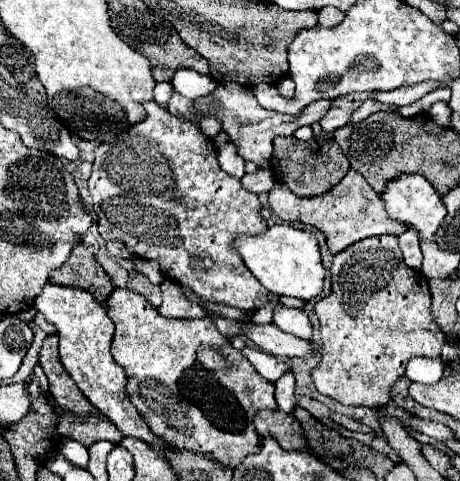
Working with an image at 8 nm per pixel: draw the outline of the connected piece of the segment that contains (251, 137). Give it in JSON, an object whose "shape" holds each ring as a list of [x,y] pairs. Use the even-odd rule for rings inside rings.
{"shape":[[[219,83],[217,89],[209,97],[203,97],[203,99],[195,101],[195,111],[199,113],[199,117],[211,115],[209,113],[211,103],[217,105],[217,109],[219,109],[217,117],[223,123],[223,131],[239,147],[239,155],[245,161],[255,161],[259,167],[269,167],[269,163],[271,163],[271,143],[277,135],[293,135],[299,127],[317,123],[327,113],[327,109],[331,107],[331,101],[313,101],[313,105],[307,105],[297,115],[269,111],[269,109],[263,109],[257,103],[251,89],[247,89],[243,85],[237,85],[237,83]]]}

